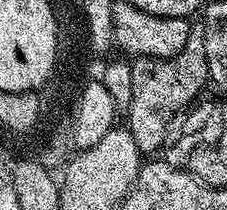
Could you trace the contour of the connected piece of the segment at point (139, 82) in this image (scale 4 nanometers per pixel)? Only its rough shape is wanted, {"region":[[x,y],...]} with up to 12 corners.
{"region":[[205,25],[130,62],[125,125],[143,156],[210,82]]}

